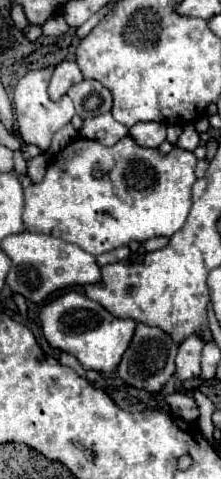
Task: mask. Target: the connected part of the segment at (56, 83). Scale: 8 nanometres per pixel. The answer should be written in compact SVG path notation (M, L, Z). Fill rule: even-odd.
M64 61L60 65L56 65L56 71L52 75L52 81L50 81L50 87L48 87L48 93L52 99L60 99L74 83L80 83L84 77L78 69L76 63L72 61Z

